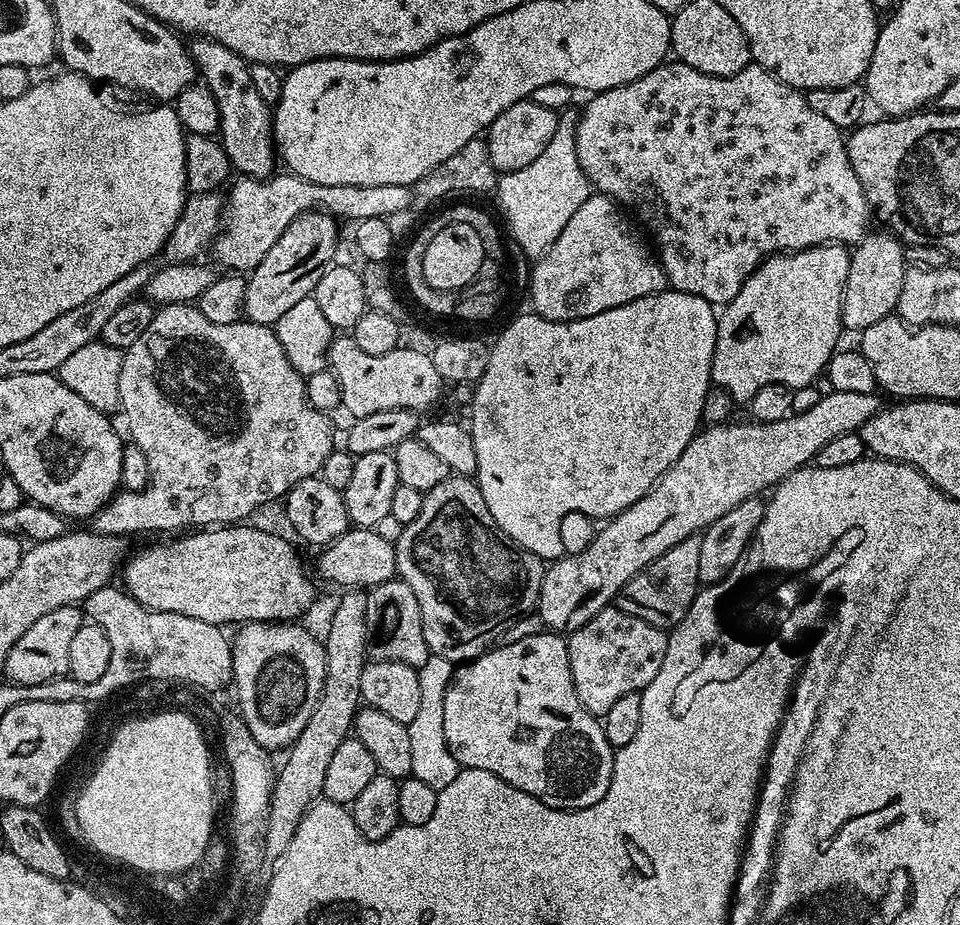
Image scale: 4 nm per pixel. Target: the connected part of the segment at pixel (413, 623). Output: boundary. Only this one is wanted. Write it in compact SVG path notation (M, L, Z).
M399 578L371 589L368 597L368 643L372 660L400 660L419 670L430 655L422 634L422 614L414 590Z

